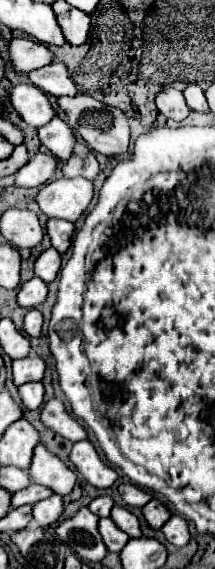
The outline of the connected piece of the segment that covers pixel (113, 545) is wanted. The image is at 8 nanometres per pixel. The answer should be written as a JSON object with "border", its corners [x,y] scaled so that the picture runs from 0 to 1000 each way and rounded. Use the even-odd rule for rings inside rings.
{"border":[[[507,909],[460,912],[460,937],[470,937],[479,954],[507,972],[553,972],[581,961],[581,954],[600,951],[600,940],[572,937],[563,930],[544,930],[544,923]]]}

